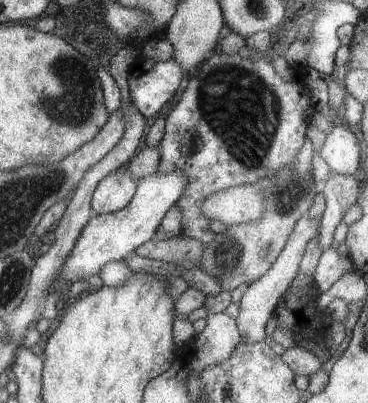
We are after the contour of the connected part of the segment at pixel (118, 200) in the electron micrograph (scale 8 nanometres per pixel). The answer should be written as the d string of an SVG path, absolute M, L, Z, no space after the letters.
M123 166L118 171L108 174L94 190L93 198L91 201L91 210L93 215L108 215L123 210L132 201L137 183L133 177L127 172L126 166Z

